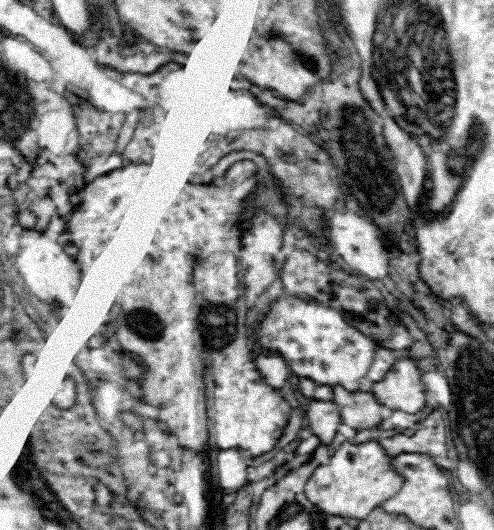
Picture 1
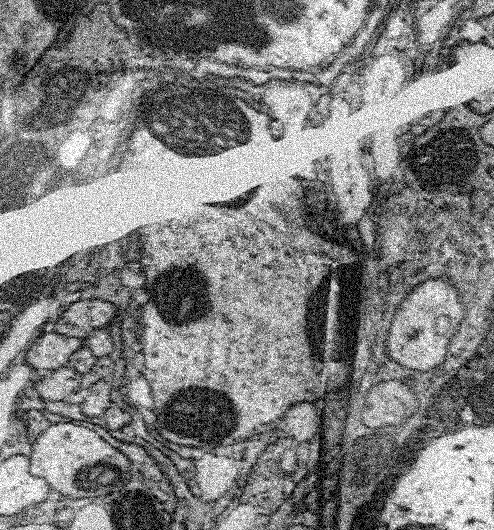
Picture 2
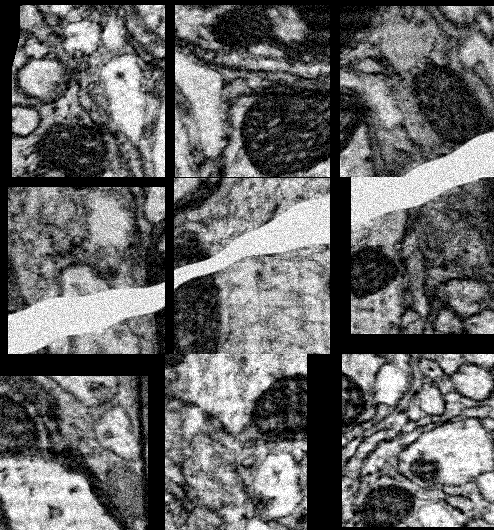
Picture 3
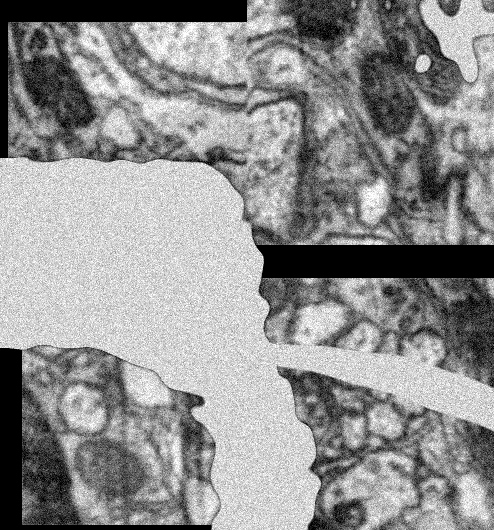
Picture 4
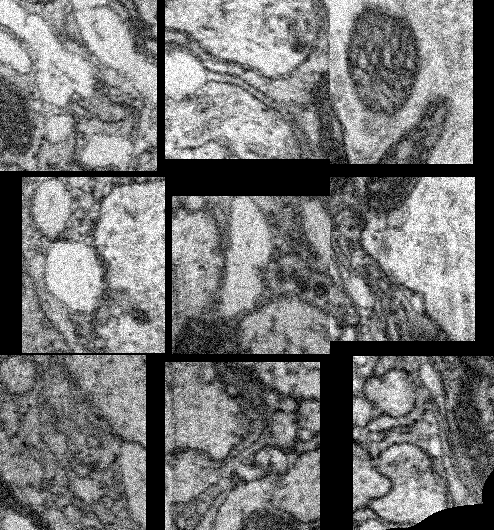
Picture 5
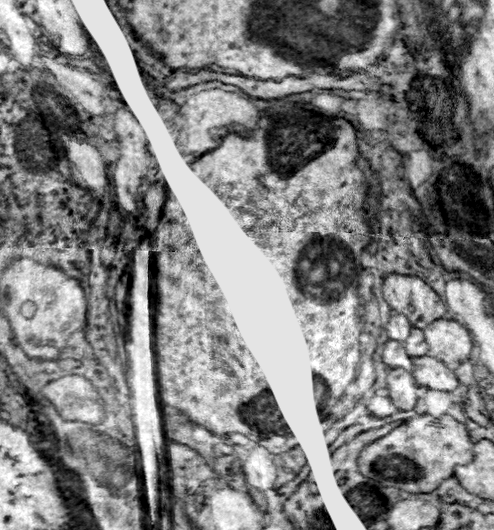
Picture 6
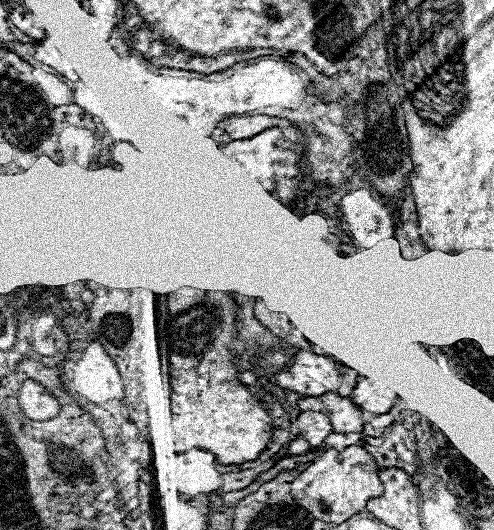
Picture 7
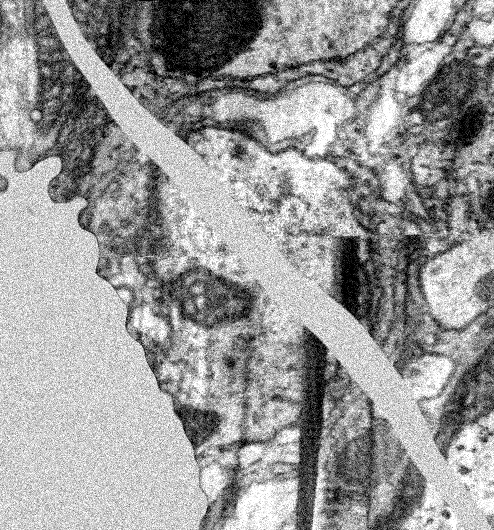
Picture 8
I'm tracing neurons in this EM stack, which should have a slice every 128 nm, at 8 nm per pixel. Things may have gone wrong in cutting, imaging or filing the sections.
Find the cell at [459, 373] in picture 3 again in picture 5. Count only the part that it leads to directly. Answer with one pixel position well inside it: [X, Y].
[312, 416]

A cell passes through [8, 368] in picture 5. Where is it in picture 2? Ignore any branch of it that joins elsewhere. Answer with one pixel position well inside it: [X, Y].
[389, 404]

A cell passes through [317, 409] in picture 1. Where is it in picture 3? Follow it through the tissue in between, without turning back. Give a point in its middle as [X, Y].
[431, 400]

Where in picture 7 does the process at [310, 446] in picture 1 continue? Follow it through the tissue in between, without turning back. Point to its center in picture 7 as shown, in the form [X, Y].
[298, 447]

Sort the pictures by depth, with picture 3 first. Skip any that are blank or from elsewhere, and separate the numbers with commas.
3, 2, 6, 8, 4, 7, 1, 5

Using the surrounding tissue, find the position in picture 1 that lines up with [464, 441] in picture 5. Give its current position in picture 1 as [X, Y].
[461, 449]

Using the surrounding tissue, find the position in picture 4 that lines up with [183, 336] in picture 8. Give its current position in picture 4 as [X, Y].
[302, 325]

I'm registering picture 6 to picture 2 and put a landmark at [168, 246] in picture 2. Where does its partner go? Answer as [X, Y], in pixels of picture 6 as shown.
[357, 215]

